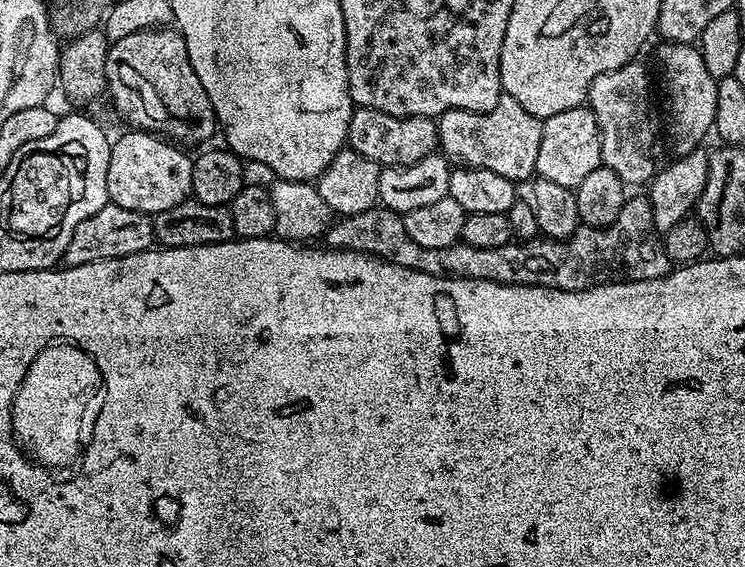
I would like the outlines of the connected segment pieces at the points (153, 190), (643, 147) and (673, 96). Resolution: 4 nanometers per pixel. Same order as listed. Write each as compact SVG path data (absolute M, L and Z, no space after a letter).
M128 130L125 136L115 137L110 154L110 170L106 170L106 186L111 203L122 206L126 210L145 212L155 218L162 210L170 210L170 206L178 206L183 200L192 196L191 168L193 157L187 156L183 147L161 138L151 132Z
M633 62L626 66L618 66L618 70L606 70L606 74L598 74L598 78L594 78L594 82L590 86L586 101L586 106L591 110L598 122L598 130L600 131L600 163L603 167L614 170L614 174L618 174L618 178L622 178L622 182L626 186L632 186L632 184L647 185L658 171L658 163L656 164L656 108L652 105L652 80L648 77L647 66L640 63Z
M691 44L659 45L656 60L664 71L664 92L668 95L668 132L676 143L676 152L683 154L697 151L700 139L713 131L716 122L717 81L706 70L699 47Z

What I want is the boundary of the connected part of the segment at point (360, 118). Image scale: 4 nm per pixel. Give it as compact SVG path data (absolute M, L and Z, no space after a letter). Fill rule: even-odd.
M356 108L350 118L347 147L381 166L410 166L433 155L440 143L436 120L431 116L395 116L373 108Z

